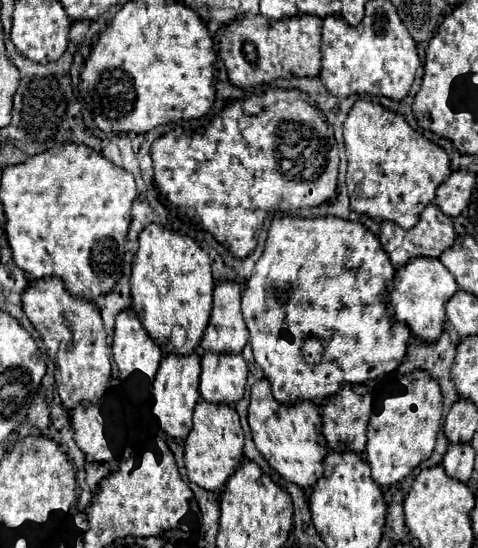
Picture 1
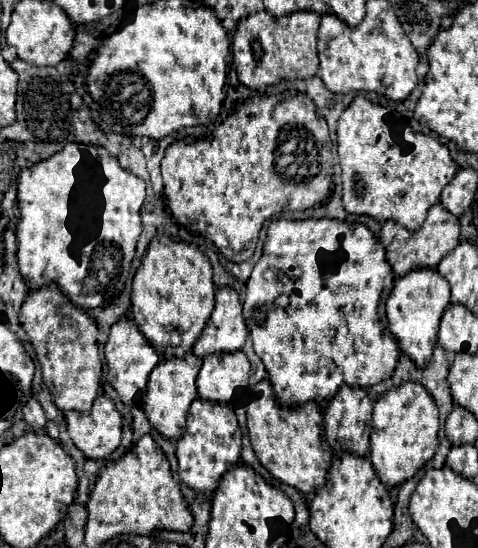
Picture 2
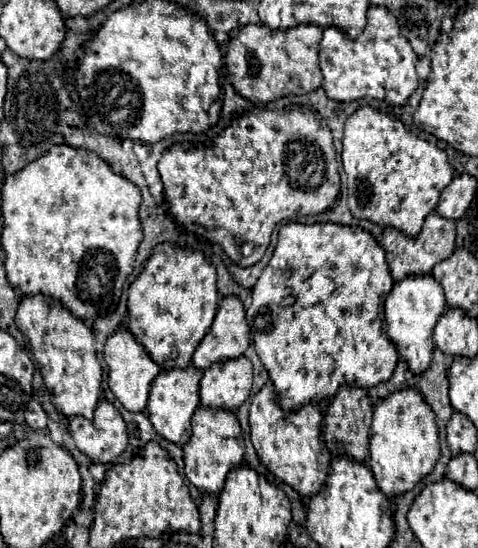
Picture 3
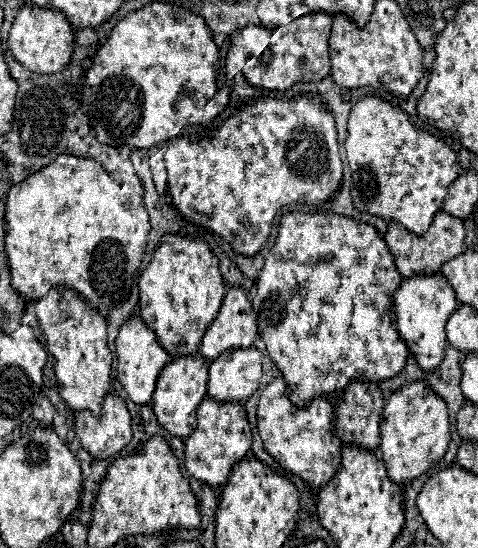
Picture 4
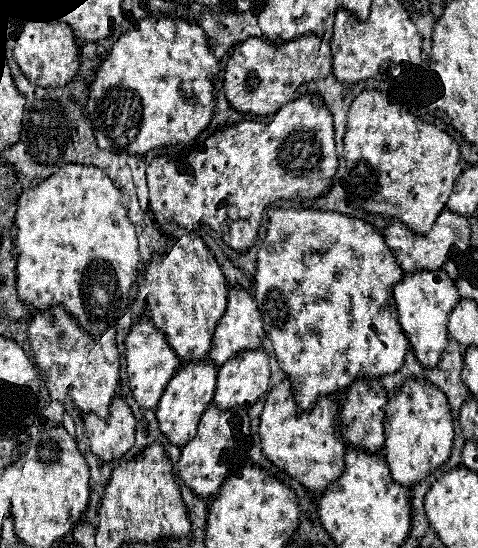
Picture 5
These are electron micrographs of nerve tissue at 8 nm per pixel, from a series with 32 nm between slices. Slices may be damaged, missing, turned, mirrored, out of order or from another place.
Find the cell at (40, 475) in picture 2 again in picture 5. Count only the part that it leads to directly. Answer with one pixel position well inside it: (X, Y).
(50, 482)

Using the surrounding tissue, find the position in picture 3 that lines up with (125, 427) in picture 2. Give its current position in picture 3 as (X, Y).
(129, 431)

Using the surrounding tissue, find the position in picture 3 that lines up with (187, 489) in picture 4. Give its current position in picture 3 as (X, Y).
(186, 495)

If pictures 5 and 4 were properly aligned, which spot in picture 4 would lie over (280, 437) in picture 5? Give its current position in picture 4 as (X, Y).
(279, 434)

